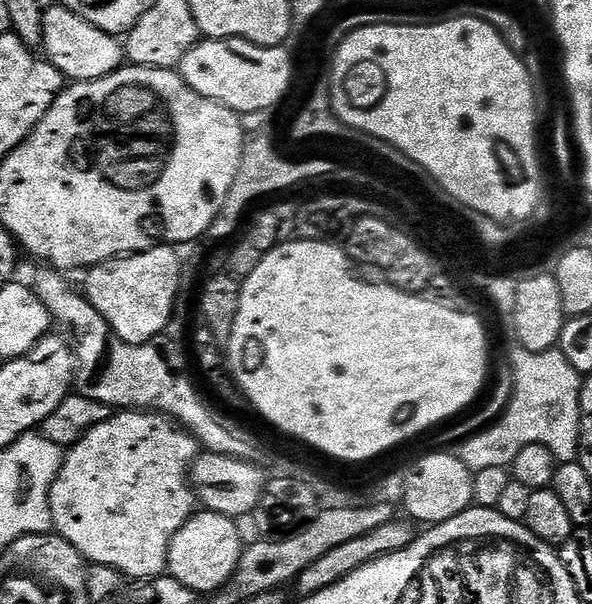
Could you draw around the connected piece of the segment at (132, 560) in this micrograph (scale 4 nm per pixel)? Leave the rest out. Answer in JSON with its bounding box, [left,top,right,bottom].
[48,410,198,582]

